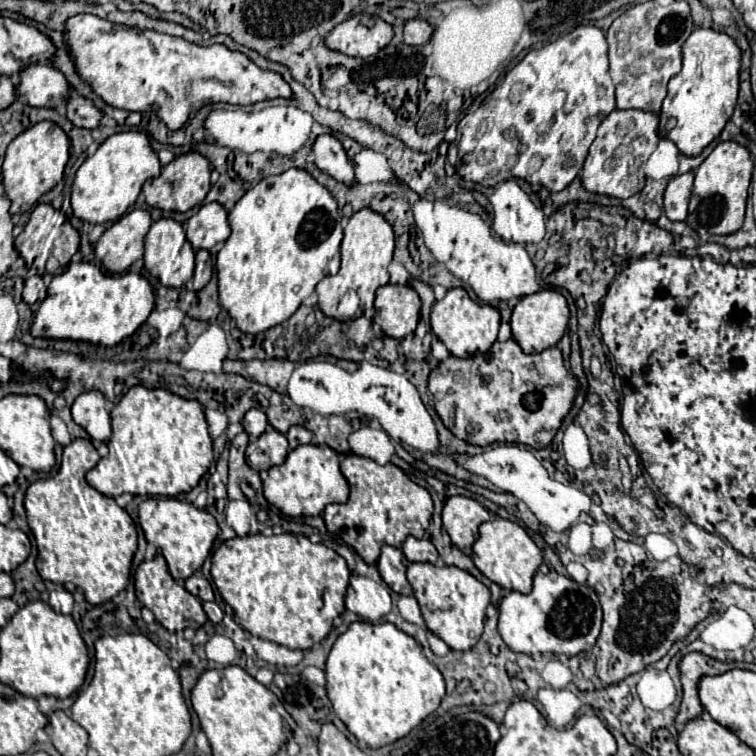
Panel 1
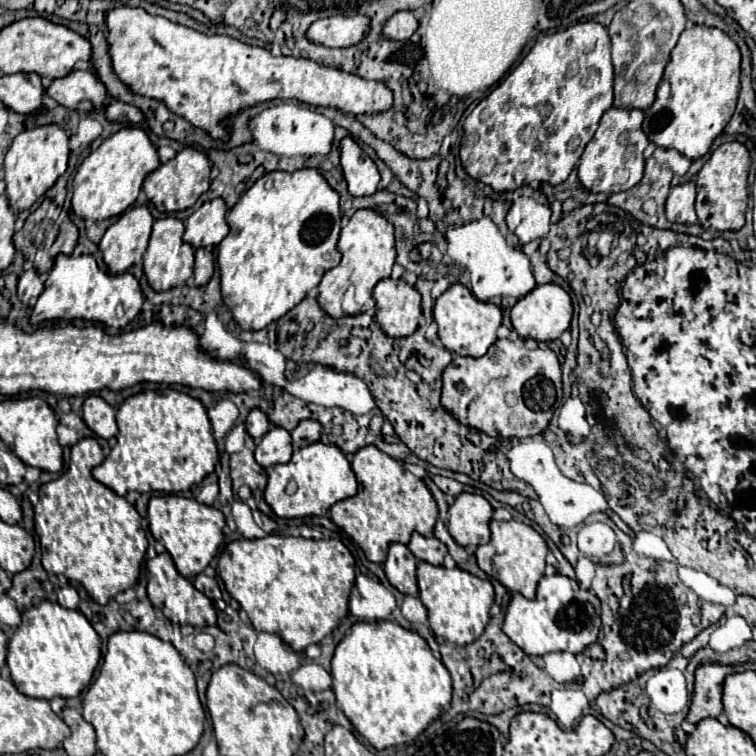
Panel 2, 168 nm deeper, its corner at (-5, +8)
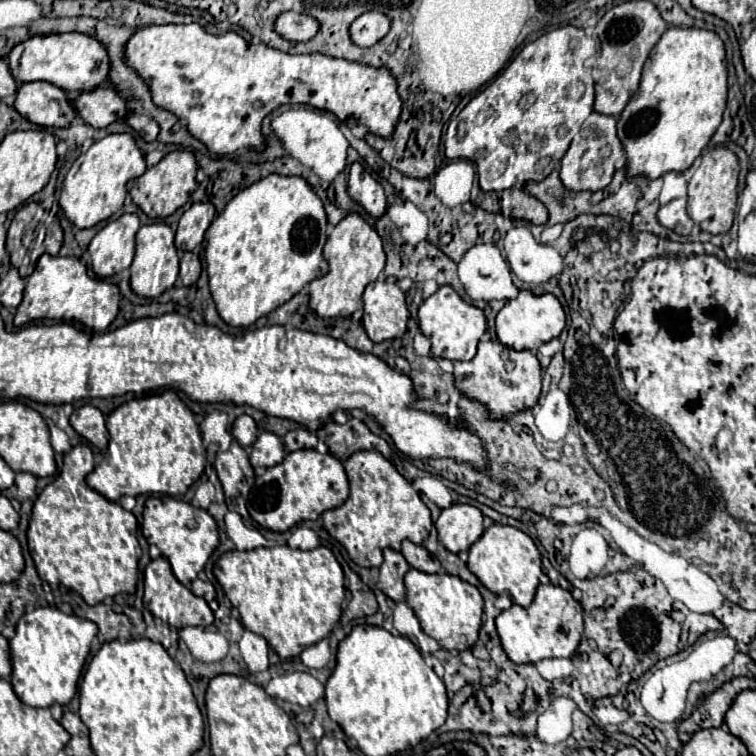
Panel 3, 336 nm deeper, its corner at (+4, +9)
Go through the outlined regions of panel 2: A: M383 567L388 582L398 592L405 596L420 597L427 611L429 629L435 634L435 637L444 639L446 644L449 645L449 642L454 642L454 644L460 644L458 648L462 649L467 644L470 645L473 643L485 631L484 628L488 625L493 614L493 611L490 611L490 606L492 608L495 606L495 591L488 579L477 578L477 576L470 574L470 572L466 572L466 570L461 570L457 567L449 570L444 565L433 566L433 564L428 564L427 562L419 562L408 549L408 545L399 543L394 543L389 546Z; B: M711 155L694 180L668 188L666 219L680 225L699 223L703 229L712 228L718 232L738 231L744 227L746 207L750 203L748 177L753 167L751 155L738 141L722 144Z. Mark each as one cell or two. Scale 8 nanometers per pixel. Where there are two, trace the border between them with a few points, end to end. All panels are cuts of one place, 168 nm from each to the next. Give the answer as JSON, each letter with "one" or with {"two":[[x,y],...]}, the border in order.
{"A":{"two":[[419,562],[416,565],[417,595]]},"B":{"two":[[694,180],[696,187],[694,208],[698,222]]}}

